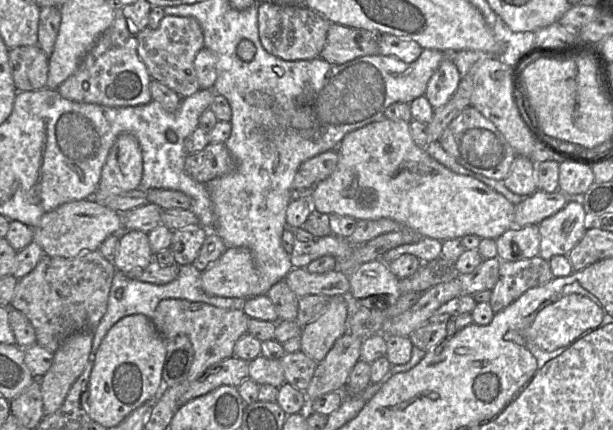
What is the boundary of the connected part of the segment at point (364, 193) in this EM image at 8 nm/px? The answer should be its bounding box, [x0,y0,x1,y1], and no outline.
[311,118,515,241]

